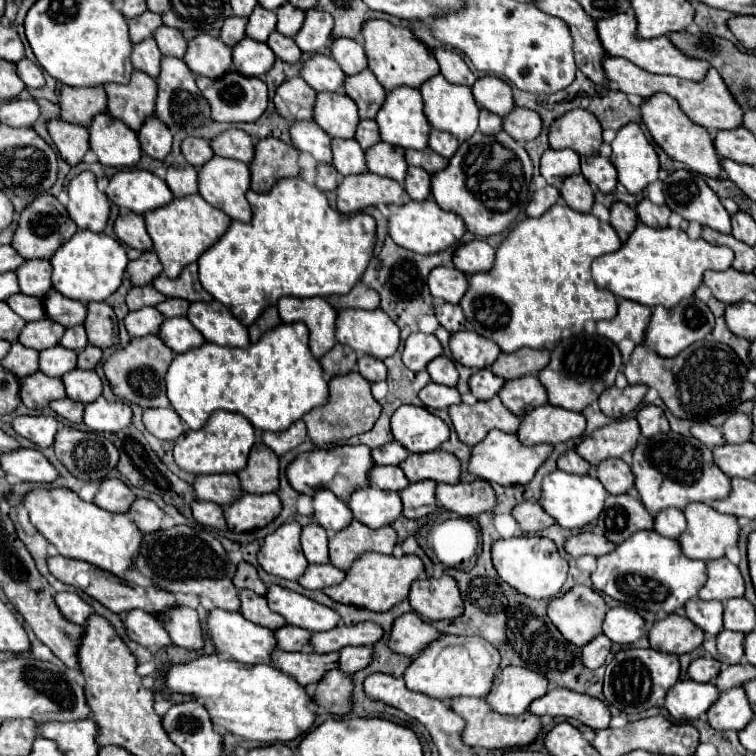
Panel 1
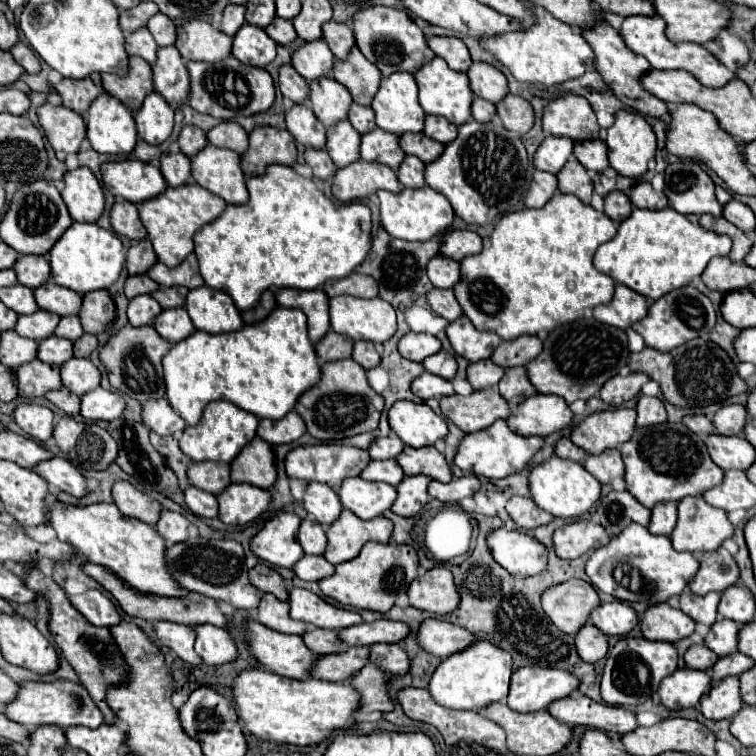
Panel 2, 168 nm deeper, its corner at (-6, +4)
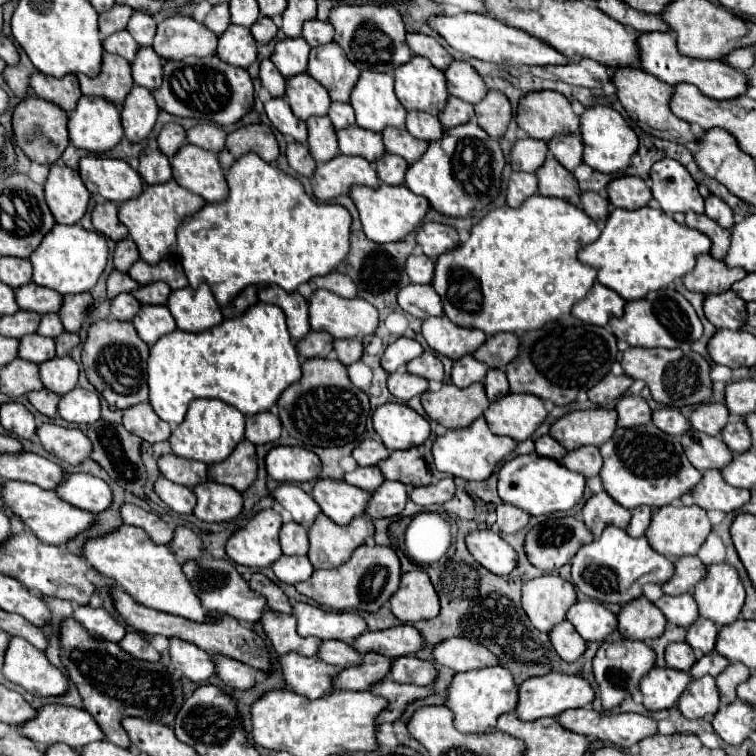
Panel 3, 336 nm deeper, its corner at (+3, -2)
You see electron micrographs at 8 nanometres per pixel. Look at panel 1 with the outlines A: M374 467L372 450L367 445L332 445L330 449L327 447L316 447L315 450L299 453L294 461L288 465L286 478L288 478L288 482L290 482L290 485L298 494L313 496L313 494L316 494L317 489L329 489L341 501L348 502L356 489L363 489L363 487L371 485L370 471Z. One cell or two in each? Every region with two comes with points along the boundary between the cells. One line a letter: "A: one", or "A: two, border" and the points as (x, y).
A: one

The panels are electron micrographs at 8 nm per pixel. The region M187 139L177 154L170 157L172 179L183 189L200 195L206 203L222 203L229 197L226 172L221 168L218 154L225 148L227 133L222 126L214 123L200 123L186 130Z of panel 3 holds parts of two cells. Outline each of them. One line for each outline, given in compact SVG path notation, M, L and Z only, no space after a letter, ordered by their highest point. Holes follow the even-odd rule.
M210 122L190 127L186 132L186 142L216 154L223 151L228 136L222 126Z
M185 142L180 151L170 157L170 163L172 179L186 191L194 193L194 195L200 195L206 203L222 203L229 197L226 172L223 171L221 164L219 164L218 154Z

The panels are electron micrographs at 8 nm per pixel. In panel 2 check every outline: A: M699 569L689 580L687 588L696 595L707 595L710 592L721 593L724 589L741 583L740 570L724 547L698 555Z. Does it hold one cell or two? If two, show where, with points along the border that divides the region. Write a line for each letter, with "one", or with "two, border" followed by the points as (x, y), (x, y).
A: one

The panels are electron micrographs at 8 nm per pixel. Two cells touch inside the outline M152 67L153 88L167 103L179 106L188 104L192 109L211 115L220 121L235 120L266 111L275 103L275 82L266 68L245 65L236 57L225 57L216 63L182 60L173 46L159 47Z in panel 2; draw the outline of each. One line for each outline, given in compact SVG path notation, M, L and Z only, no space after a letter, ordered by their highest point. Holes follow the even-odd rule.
M173 46L159 47L156 62L151 67L154 90L171 105L187 104L190 77L178 49Z
M225 57L216 63L202 61L186 62L190 77L190 94L187 104L205 115L220 121L235 120L240 116L250 116L266 111L275 103L275 82L266 68L245 65L236 57Z

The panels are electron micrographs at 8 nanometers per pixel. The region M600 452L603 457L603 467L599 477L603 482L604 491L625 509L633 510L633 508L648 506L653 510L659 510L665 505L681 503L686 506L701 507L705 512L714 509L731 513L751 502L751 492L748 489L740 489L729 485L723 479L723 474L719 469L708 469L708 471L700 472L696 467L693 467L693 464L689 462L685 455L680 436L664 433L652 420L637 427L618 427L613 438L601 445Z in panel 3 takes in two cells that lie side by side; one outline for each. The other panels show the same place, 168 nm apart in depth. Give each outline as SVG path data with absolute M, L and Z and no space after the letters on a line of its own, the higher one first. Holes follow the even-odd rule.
M652 420L637 427L618 427L613 438L601 445L600 452L603 457L603 467L599 477L603 482L604 491L625 509L633 510L633 508L648 506L653 510L659 510L665 505L680 503L682 495L698 487L702 478L702 472L693 467L687 459L680 436L664 433Z
M708 469L702 472L698 485L689 493L682 495L680 503L686 506L701 507L705 512L710 509L731 513L751 502L752 494L748 489L729 485L723 479L719 469Z

